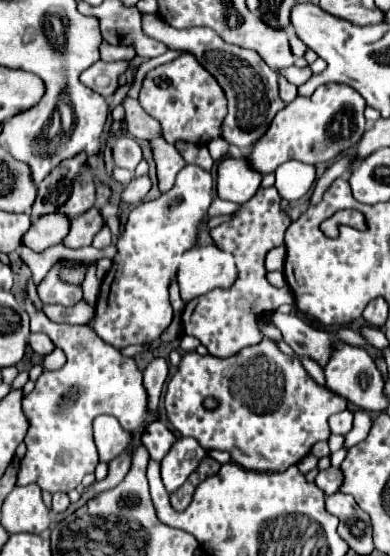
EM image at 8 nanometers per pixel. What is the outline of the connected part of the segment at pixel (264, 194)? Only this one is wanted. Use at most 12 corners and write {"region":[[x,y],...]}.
{"region":[[274,187],[210,231],[238,279],[186,307],[182,327],[226,359],[262,341],[258,317],[294,303],[264,257],[290,219]]}

